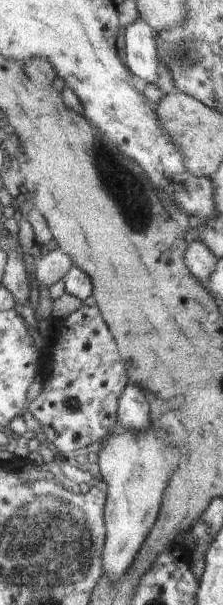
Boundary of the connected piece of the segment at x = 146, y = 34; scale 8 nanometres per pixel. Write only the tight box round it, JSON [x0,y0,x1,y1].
[124,19,159,84]

